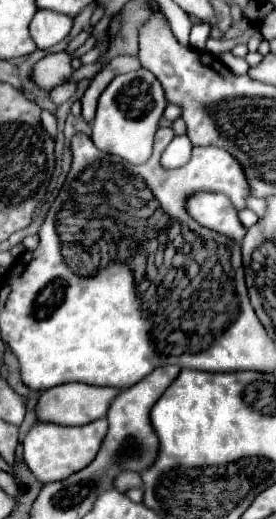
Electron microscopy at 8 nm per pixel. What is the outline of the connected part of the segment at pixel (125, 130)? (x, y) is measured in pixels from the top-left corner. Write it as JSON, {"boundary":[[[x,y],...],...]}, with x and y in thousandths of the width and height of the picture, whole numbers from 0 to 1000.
{"boundary":[[[525,131],[489,139],[438,143],[373,173],[351,200],[351,220],[337,231],[337,277],[388,293],[417,297],[475,316],[518,316],[547,301],[554,262],[569,254],[569,235],[598,212],[605,197],[576,154]]]}

